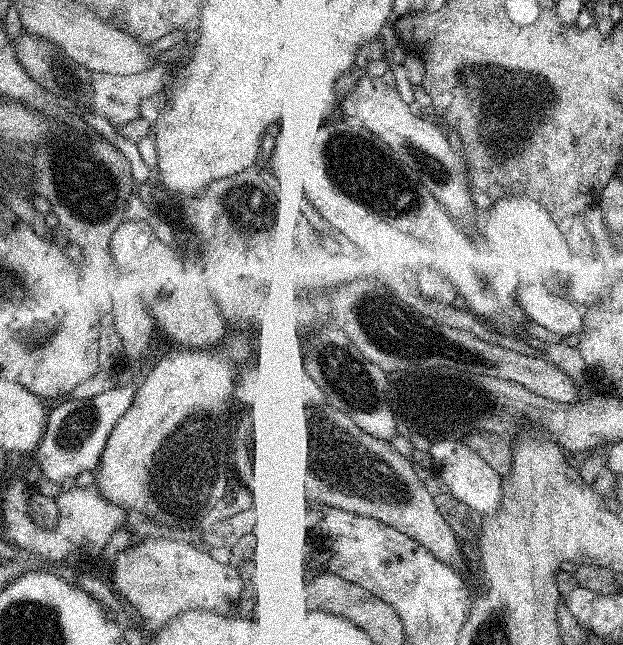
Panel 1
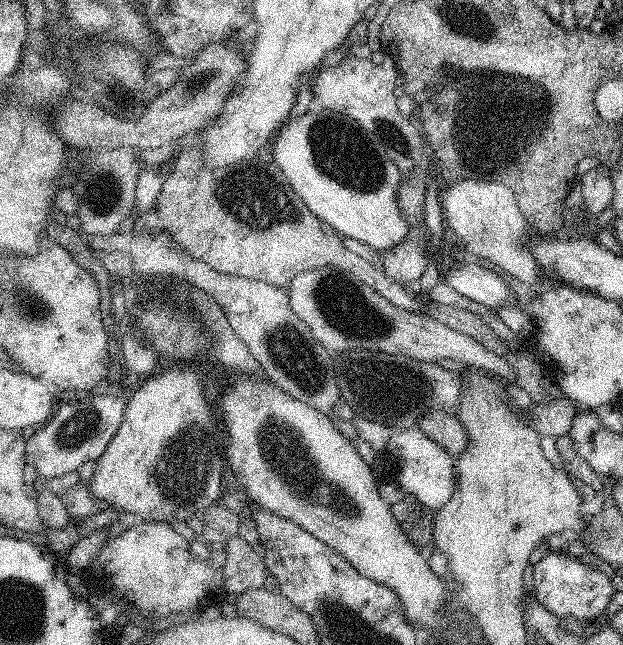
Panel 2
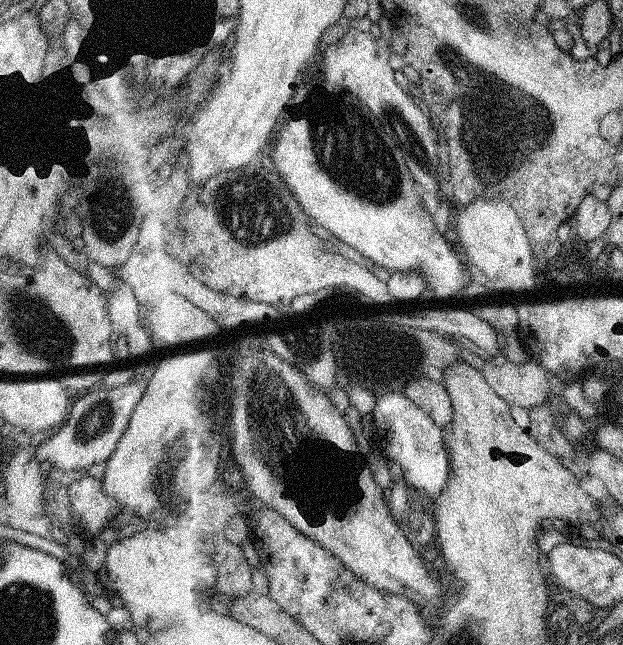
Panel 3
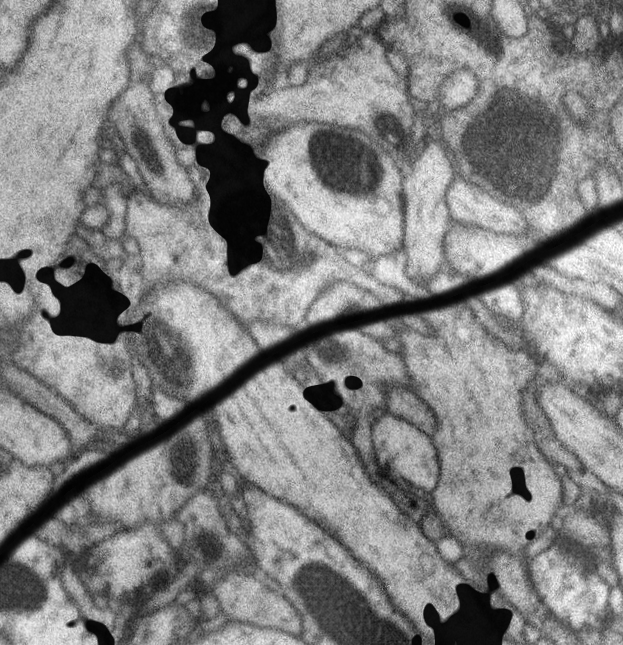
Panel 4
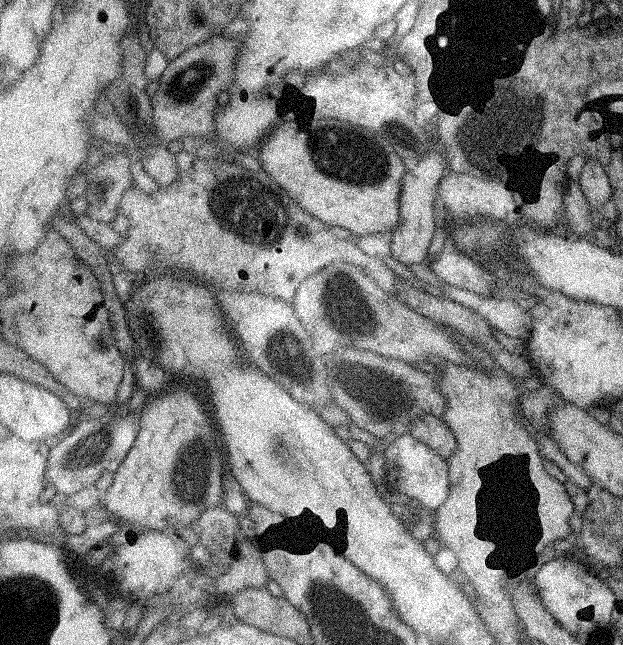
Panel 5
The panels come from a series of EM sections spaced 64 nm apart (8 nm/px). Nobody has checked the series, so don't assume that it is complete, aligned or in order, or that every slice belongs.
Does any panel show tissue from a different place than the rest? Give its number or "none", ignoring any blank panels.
none

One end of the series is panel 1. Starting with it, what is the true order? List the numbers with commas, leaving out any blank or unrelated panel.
1, 3, 2, 5, 4

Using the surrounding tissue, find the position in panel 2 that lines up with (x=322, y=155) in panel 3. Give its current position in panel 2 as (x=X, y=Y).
(x=322, y=162)

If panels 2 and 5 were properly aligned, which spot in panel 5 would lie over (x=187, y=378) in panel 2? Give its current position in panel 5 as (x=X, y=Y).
(x=192, y=383)

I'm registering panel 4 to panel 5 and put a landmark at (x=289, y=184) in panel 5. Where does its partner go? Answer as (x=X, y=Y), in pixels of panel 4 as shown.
(x=295, y=202)

